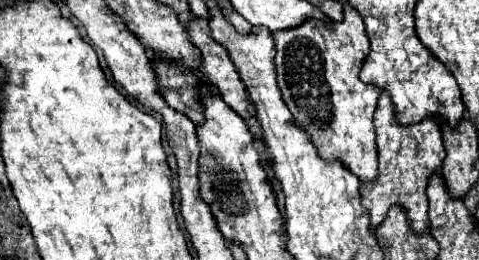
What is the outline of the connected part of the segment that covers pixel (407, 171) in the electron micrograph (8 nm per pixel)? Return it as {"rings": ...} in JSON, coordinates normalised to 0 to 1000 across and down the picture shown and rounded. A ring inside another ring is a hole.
{"rings":[[[793,362],[789,415],[781,438],[781,485],[785,485],[785,554],[789,554],[789,692],[777,708],[756,708],[756,792],[768,808],[772,831],[772,877],[785,892],[785,877],[802,854],[810,831],[814,792],[835,792],[852,823],[852,862],[868,900],[898,892],[894,854],[894,762],[889,762],[889,715],[902,669],[919,662],[923,623],[931,608],[927,562],[923,562],[923,508],[906,454],[889,454],[877,477],[860,485],[835,485],[827,454],[818,446],[818,400],[806,362]]]}

